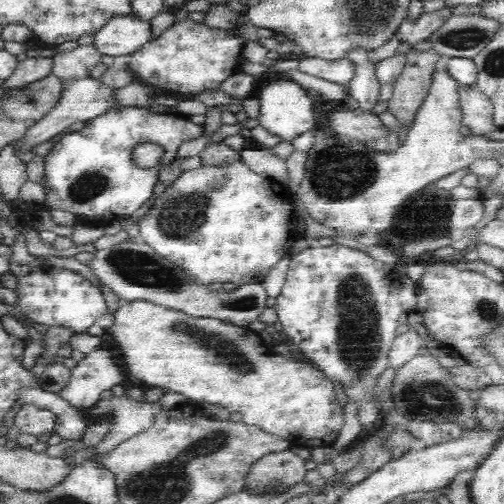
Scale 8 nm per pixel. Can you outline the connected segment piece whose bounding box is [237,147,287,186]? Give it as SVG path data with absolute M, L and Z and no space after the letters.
M243 148L237 151L239 159L244 161L250 169L272 179L282 185L287 184L286 163L278 158L271 150L265 148Z

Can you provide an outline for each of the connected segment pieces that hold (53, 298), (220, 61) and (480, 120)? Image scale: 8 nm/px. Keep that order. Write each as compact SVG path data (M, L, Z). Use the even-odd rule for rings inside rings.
M39 267L30 275L18 277L20 292L17 293L17 307L34 322L46 326L65 326L75 333L86 332L90 326L107 312L106 302L100 288L88 278L69 269Z
M184 20L172 25L160 38L152 39L132 54L128 65L142 83L160 90L199 94L206 89L218 89L228 76L235 74L243 44L242 36L234 28L208 29L201 23Z
M475 83L459 88L458 103L461 124L468 126L472 135L485 135L495 129L493 106Z

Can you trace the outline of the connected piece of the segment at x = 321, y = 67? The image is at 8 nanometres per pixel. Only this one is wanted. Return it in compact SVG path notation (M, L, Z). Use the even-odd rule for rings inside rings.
M306 57L300 59L296 72L316 76L327 82L344 86L350 83L353 75L352 65L345 59L326 60L323 58Z

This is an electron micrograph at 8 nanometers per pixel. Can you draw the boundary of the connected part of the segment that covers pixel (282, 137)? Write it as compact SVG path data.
M280 79L272 81L260 92L260 112L257 116L258 126L264 128L270 136L276 136L280 142L292 142L305 132L313 131L313 101L302 87L293 81Z

